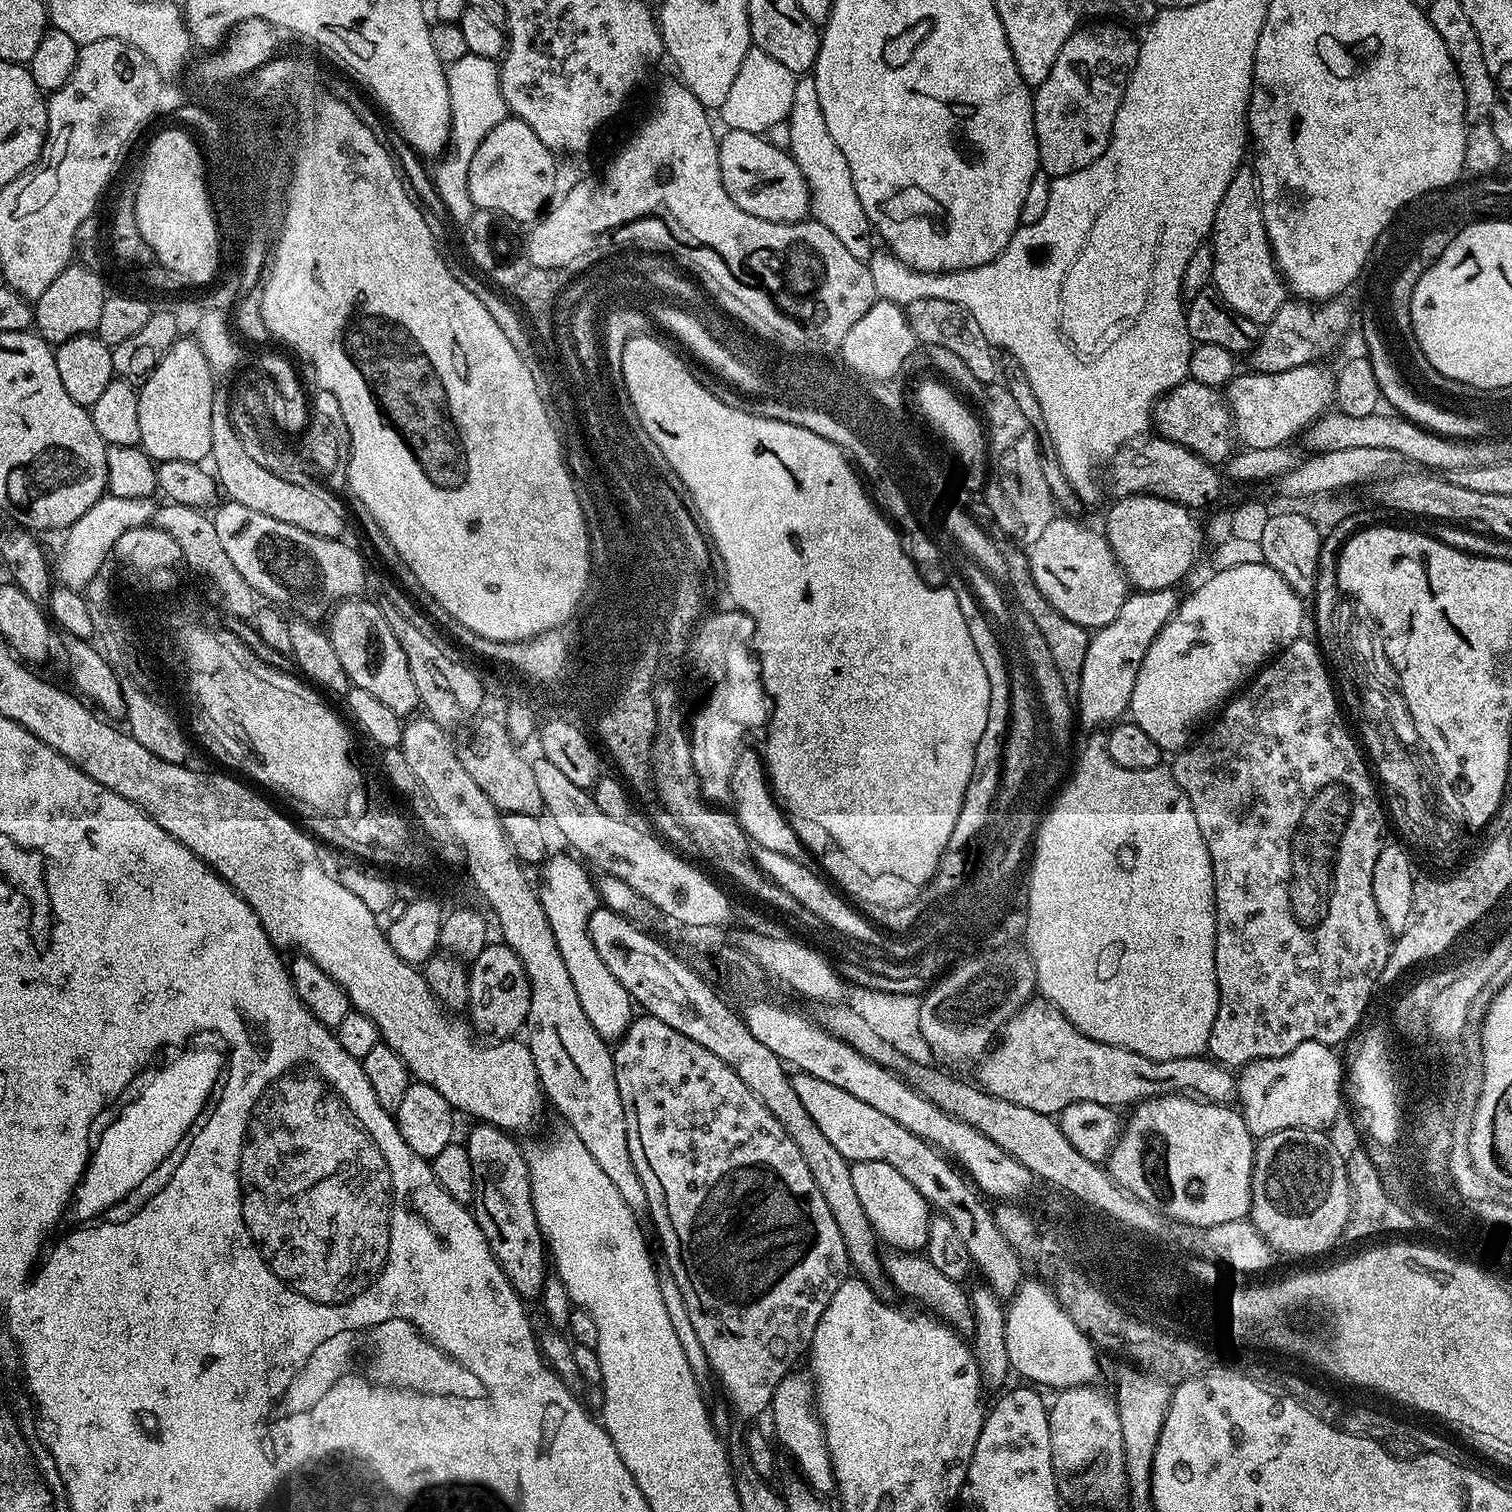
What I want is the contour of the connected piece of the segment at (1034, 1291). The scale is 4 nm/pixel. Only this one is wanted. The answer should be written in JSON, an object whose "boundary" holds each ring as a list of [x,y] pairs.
{"boundary":[[[1036,1278],[1025,1279],[1016,1287],[1009,1304],[1012,1305],[1007,1305],[1004,1318],[1006,1354],[1015,1375],[1017,1372],[1033,1385],[1045,1384],[1055,1390],[1080,1388],[1095,1381],[1100,1372],[1097,1349],[1087,1334],[1071,1321],[1071,1314],[1056,1300],[1055,1292],[1047,1283]]]}

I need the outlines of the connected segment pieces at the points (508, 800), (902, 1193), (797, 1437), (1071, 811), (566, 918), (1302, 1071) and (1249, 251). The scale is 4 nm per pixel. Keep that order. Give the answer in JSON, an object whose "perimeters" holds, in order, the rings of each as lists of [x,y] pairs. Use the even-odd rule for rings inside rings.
{"perimeters":[[[[494,718],[482,719],[474,728],[468,744],[459,749],[460,761],[466,774],[478,783],[482,794],[501,813],[530,814],[540,816],[544,812],[542,794],[538,791],[538,782],[534,779],[531,761],[524,758],[514,747],[507,725]]],[[[855,1162],[851,1165],[852,1177],[854,1178],[854,1190],[858,1190],[858,1202],[862,1202],[862,1210],[866,1210],[866,1218],[870,1218],[872,1229],[876,1232],[881,1241],[885,1240],[888,1244],[893,1244],[893,1249],[901,1252],[916,1252],[923,1249],[926,1238],[928,1237],[928,1217],[930,1215],[930,1205],[927,1200],[914,1190],[894,1166],[886,1162]]],[[[797,1370],[789,1371],[778,1382],[774,1390],[774,1398],[770,1405],[772,1428],[776,1431],[774,1440],[781,1449],[788,1451],[788,1456],[797,1464],[799,1475],[815,1492],[828,1494],[836,1488],[836,1479],[832,1473],[830,1454],[824,1437],[824,1427],[820,1425],[820,1418],[816,1415],[814,1403],[814,1384],[807,1375],[804,1376]]],[[[1092,734],[1088,745],[1080,752],[1080,761],[1075,761],[1070,772],[1072,781],[1063,785],[1064,798],[1055,797],[1048,809],[1048,817],[1040,824],[1034,836],[1034,851],[1030,856],[1028,877],[1028,911],[1031,917],[1029,946],[1035,952],[1035,969],[1040,975],[1037,982],[1039,995],[1058,1008],[1082,1034],[1098,1042],[1132,1050],[1151,1059],[1165,1057],[1199,1056],[1208,1047],[1210,1030],[1214,1026],[1214,1014],[1218,1014],[1218,982],[1214,970],[1214,950],[1216,949],[1216,899],[1214,898],[1214,870],[1210,862],[1210,850],[1198,830],[1198,818],[1190,806],[1190,798],[1178,786],[1178,782],[1167,767],[1150,770],[1126,770],[1114,762],[1108,753],[1108,745],[1103,735]],[[1124,952],[1124,984],[1112,984],[1112,956]]],[[[564,852],[557,856],[549,855],[542,865],[544,885],[538,888],[542,910],[546,910],[546,918],[554,930],[554,942],[558,942],[558,950],[570,974],[570,982],[574,982],[574,990],[578,990],[578,1002],[582,1002],[582,1010],[586,1010],[590,1026],[598,1030],[602,1039],[615,1042],[623,1036],[634,1019],[634,1001],[622,982],[610,974],[606,962],[598,958],[598,950],[594,950],[594,942],[590,938],[588,923],[602,904],[597,881],[592,881],[593,873],[575,855]]],[[[1307,1040],[1302,1042],[1302,1046],[1294,1046],[1290,1054],[1282,1054],[1282,1058],[1266,1058],[1245,1064],[1238,1076],[1238,1111],[1244,1117],[1246,1130],[1250,1130],[1254,1138],[1259,1138],[1291,1128],[1328,1129],[1334,1118],[1341,1115],[1340,1098],[1342,1102],[1342,1085],[1345,1083],[1345,1065],[1341,1057],[1332,1052],[1335,1051],[1327,1044]]],[[[1241,166],[1234,178],[1230,178],[1230,186],[1226,186],[1222,202],[1218,202],[1218,214],[1214,214],[1210,247],[1213,254],[1211,283],[1216,293],[1238,310],[1242,318],[1250,318],[1250,322],[1261,326],[1272,321],[1289,299],[1290,292],[1272,257],[1272,244],[1268,241],[1260,205],[1260,184],[1251,167]]]]}

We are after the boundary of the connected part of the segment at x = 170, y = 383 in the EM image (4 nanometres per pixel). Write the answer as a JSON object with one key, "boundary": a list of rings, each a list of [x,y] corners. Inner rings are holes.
{"boundary":[[[178,338],[138,388],[139,447],[153,461],[204,462],[211,457],[210,418],[217,381],[195,339]]]}

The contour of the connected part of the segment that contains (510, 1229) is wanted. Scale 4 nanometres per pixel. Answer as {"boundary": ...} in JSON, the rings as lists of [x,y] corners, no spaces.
{"boundary":[[[476,1122],[468,1132],[466,1147],[470,1154],[470,1167],[474,1169],[474,1198],[470,1211],[482,1234],[486,1234],[486,1242],[498,1262],[502,1266],[502,1274],[514,1286],[520,1299],[525,1302],[534,1301],[544,1289],[544,1280],[550,1275],[550,1262],[546,1257],[546,1241],[542,1230],[538,1226],[538,1218],[534,1214],[534,1202],[530,1194],[530,1176],[528,1163],[524,1157],[524,1148],[516,1145],[511,1135],[503,1128],[495,1128],[492,1124]]]}

